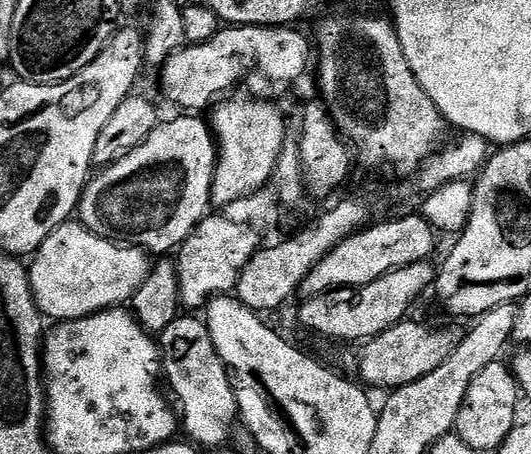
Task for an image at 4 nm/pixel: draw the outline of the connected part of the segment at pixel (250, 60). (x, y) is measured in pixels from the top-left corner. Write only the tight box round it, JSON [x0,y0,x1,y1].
[159,25,314,111]

